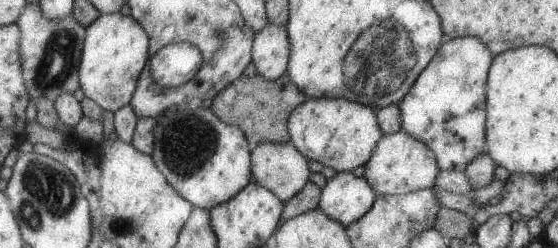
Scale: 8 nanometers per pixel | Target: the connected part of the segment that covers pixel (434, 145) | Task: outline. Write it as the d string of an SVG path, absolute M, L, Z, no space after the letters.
M474 37L449 39L438 47L430 62L415 78L408 92L396 104L401 130L422 142L434 155L439 171L464 171L466 165L485 150L485 88L493 54Z

